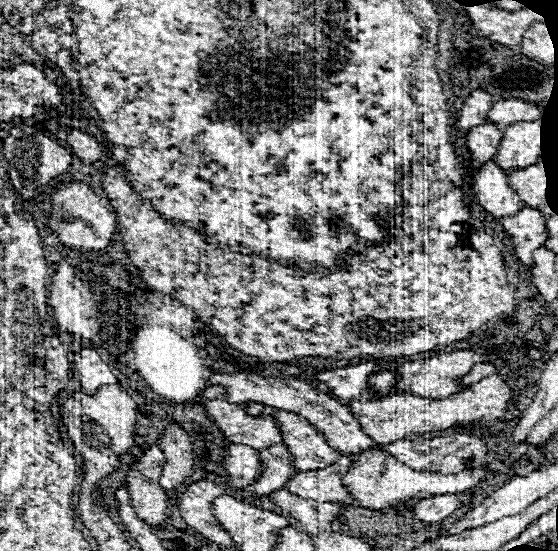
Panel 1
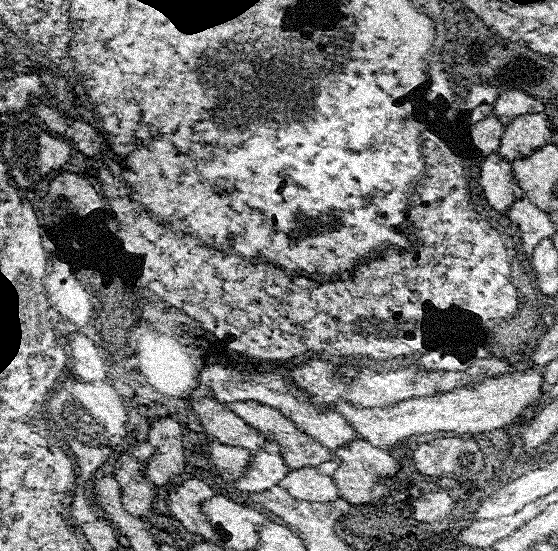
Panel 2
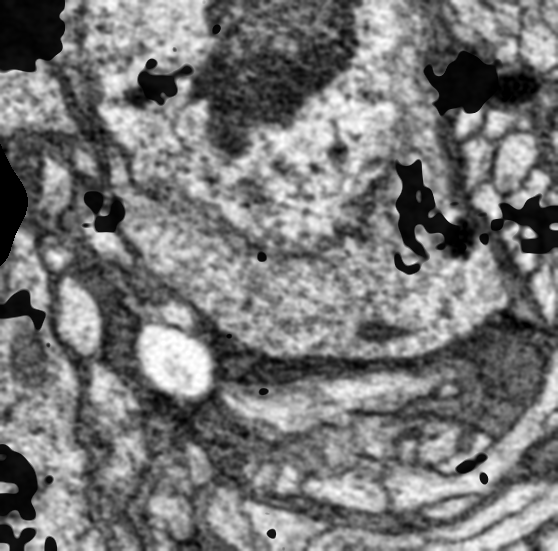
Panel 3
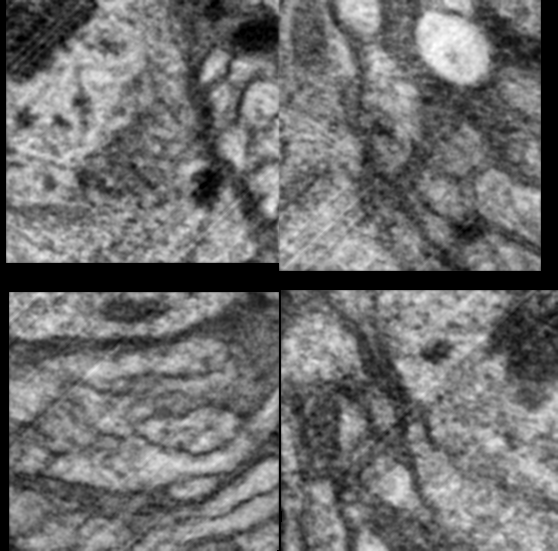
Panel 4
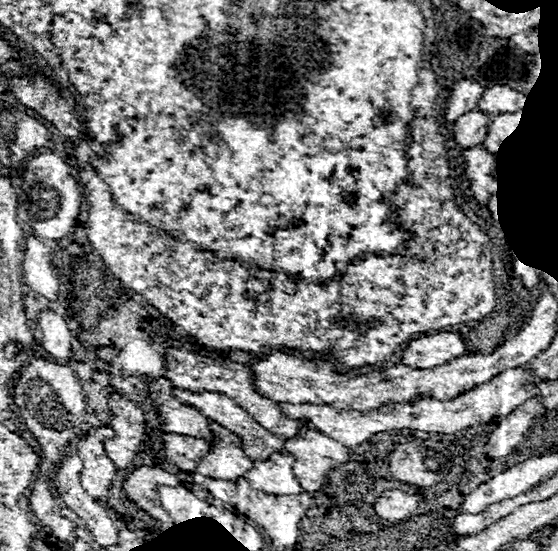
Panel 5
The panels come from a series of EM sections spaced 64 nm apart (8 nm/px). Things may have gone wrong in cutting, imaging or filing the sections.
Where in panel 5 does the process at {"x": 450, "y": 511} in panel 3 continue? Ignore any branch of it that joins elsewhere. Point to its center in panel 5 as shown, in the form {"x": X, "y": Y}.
{"x": 393, "y": 505}

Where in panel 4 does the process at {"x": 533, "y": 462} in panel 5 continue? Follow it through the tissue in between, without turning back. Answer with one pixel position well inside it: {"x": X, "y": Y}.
{"x": 262, "y": 478}

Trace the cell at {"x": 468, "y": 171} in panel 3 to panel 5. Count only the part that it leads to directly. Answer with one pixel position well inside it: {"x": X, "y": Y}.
{"x": 469, "y": 131}

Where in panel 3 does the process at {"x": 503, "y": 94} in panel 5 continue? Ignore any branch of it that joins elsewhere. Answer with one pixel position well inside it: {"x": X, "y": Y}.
{"x": 498, "y": 123}

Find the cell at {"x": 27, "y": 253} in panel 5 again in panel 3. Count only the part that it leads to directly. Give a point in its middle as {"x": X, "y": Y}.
{"x": 79, "y": 323}

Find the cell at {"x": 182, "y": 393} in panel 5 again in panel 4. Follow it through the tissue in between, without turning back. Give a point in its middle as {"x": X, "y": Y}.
{"x": 64, "y": 423}

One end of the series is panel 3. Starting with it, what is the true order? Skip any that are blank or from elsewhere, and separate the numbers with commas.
3, 4, 1, 2, 5

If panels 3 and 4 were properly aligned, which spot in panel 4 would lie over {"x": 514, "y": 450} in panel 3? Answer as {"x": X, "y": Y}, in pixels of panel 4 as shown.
{"x": 263, "y": 429}

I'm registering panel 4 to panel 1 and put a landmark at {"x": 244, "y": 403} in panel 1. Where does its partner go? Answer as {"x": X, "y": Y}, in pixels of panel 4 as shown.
{"x": 525, "y": 88}

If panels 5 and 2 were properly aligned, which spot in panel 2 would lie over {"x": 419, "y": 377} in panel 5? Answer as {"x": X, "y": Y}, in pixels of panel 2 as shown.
{"x": 447, "y": 378}

